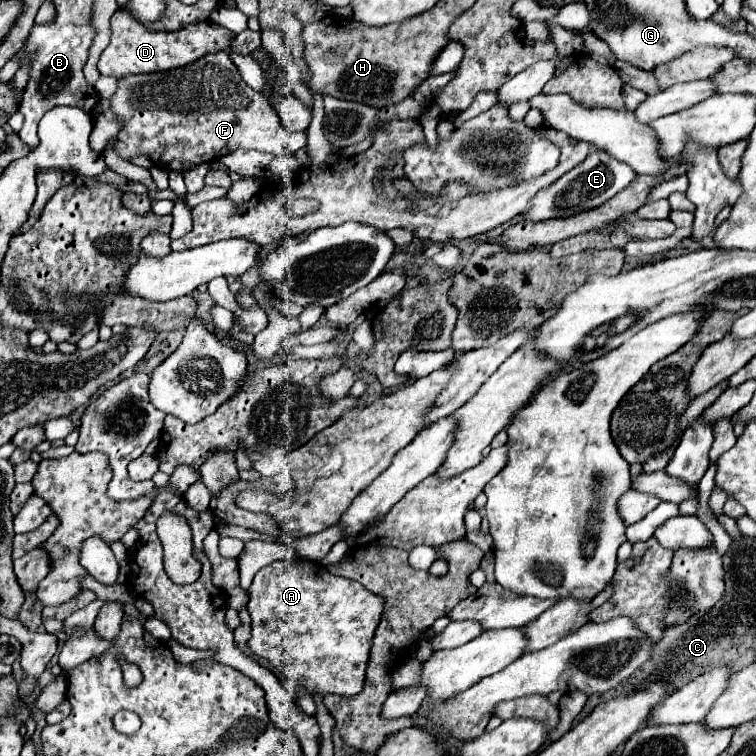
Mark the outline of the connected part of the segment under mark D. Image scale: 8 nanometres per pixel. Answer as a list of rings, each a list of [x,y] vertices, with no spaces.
[[[118,9],[110,19],[110,45],[102,51],[98,61],[98,71],[102,75],[110,75],[116,79],[134,75],[134,73],[158,73],[158,71],[170,71],[184,65],[190,65],[204,57],[206,53],[218,53],[222,49],[230,47],[230,41],[234,37],[232,31],[210,23],[190,23],[178,31],[148,31],[140,23],[134,23],[130,13],[124,9]]]

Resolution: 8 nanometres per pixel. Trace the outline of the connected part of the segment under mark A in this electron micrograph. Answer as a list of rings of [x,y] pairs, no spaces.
[[[298,559],[296,563],[292,563],[292,565],[296,565],[296,567],[290,567],[290,569],[284,569],[284,573],[280,575],[280,565],[286,565],[286,561],[276,561],[276,563],[272,563],[272,565],[268,565],[268,567],[264,567],[262,571],[258,571],[256,573],[256,577],[254,577],[254,581],[252,581],[252,587],[250,587],[250,601],[248,601],[248,613],[250,613],[250,617],[252,617],[252,639],[248,641],[248,645],[250,645],[250,649],[258,655],[258,657],[264,657],[264,659],[268,659],[272,665],[276,665],[288,679],[290,679],[290,683],[300,683],[302,687],[306,687],[308,689],[308,693],[324,693],[324,695],[328,695],[328,693],[338,693],[338,695],[346,695],[346,697],[350,697],[350,695],[356,695],[356,693],[360,693],[362,691],[362,687],[364,687],[364,675],[366,675],[366,665],[368,665],[368,655],[370,655],[370,647],[372,647],[372,637],[374,637],[374,631],[376,631],[376,627],[378,627],[378,623],[380,623],[380,615],[382,615],[382,607],[384,607],[384,599],[382,597],[378,597],[378,595],[374,595],[374,593],[368,593],[360,583],[356,583],[356,581],[350,581],[350,579],[342,579],[342,577],[334,577],[334,575],[330,575],[328,573],[328,569],[324,569],[320,563],[316,563],[316,561],[306,561],[306,559]]]

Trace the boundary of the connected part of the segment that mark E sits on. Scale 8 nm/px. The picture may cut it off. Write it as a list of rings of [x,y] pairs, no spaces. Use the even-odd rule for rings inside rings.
[[[594,149],[580,165],[570,169],[566,175],[562,175],[550,187],[536,193],[534,199],[530,201],[532,207],[520,215],[524,217],[524,221],[546,221],[546,219],[572,217],[586,209],[594,209],[594,207],[600,207],[602,203],[610,201],[616,193],[620,193],[624,187],[628,187],[634,179],[636,179],[636,173],[630,169],[630,165],[616,161],[606,151]]]

